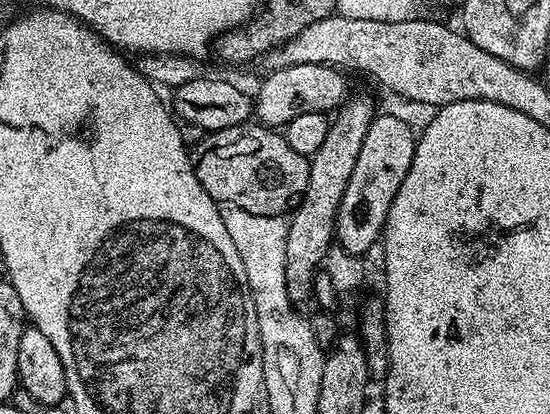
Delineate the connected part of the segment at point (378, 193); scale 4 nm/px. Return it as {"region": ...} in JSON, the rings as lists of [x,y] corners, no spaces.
{"region":[[[377,114],[372,120],[370,129],[366,133],[366,141],[362,141],[362,153],[358,153],[358,162],[354,164],[354,173],[350,173],[350,185],[346,185],[346,193],[342,197],[342,205],[338,209],[336,218],[335,238],[341,241],[343,248],[357,256],[363,256],[372,246],[377,246],[381,238],[384,222],[388,216],[390,205],[402,185],[406,181],[406,173],[410,173],[410,165],[414,161],[417,136],[412,135],[412,127],[404,119],[396,115]]]}

